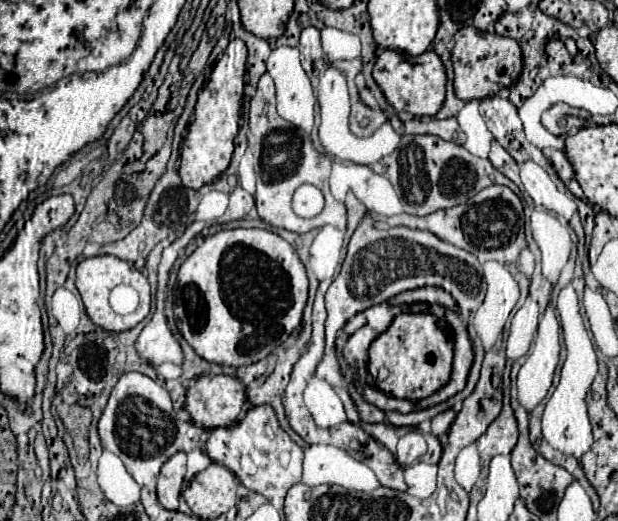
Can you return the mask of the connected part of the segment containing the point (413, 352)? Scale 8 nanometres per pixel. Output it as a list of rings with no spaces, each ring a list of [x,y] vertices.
[[[399,313],[391,327],[383,331],[369,349],[369,373],[371,369],[387,367],[387,381],[379,383],[381,391],[397,399],[419,401],[439,389],[443,389],[451,379],[453,369],[453,343],[439,327],[441,319],[433,313]]]

